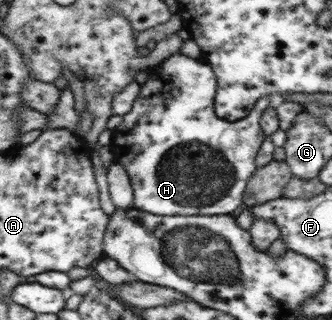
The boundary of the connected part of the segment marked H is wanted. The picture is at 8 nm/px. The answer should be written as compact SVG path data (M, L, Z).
M180 52L174 53L168 58L163 59L161 63L148 69L149 76L151 78L157 78L161 80L161 90L157 86L157 92L155 92L155 86L149 86L153 88L153 94L143 94L143 90L147 92L147 82L140 86L140 93L133 103L133 106L129 112L122 116L122 121L119 126L112 130L113 141L110 144L111 151L113 152L114 163L123 166L127 176L129 178L133 193L134 204L133 208L139 209L145 212L150 212L152 215L159 216L213 216L215 215L231 215L233 210L237 210L239 206L244 205L243 198L245 197L245 190L247 184L252 178L253 173L256 171L256 157L259 153L262 143L266 139L266 135L260 126L260 119L262 118L263 111L267 110L267 107L271 105L272 97L263 95L263 98L257 99L251 112L248 113L246 118L237 121L225 121L223 118L218 118L215 114L214 98L216 94L217 79L213 72L213 67L202 61L202 59L193 59L187 57Z

